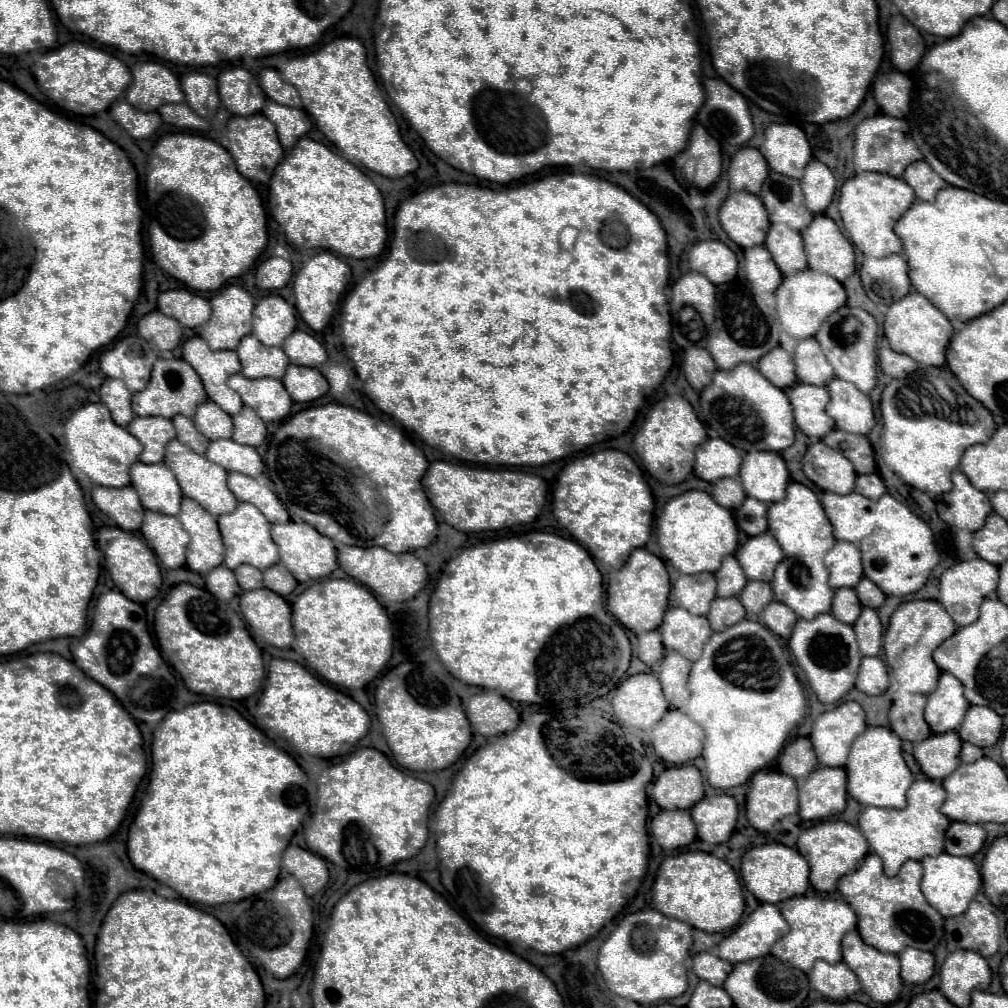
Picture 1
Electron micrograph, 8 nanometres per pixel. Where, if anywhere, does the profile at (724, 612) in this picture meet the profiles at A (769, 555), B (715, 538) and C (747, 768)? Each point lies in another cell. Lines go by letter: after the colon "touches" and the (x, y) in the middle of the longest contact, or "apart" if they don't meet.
A: apart
B: apart
C: touches (732, 625)

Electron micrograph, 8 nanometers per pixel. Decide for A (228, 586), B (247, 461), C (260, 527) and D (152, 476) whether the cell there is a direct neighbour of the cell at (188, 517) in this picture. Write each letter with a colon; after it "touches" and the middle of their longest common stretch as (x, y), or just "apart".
A: touches (212, 569)
B: apart
C: touches (219, 531)
D: touches (180, 505)

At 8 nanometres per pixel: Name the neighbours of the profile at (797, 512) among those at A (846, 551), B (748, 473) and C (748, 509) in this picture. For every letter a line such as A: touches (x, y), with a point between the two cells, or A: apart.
A: touches (831, 548)
B: touches (784, 497)
C: touches (767, 517)

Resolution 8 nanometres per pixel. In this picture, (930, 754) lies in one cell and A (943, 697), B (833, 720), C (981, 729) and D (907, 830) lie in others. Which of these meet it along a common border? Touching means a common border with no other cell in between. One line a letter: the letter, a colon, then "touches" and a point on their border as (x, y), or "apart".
A: touches (944, 731)
B: apart
C: touches (959, 736)
D: touches (932, 778)

